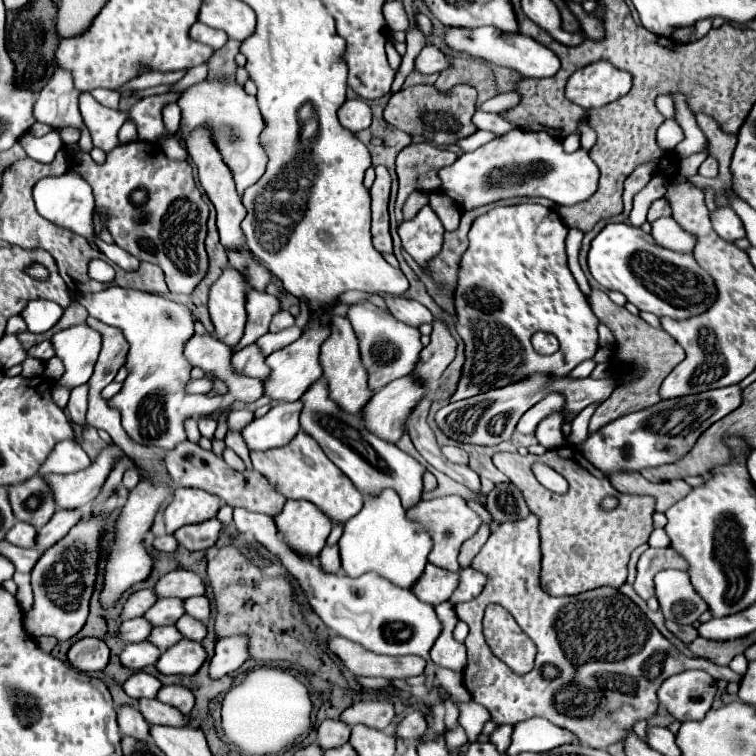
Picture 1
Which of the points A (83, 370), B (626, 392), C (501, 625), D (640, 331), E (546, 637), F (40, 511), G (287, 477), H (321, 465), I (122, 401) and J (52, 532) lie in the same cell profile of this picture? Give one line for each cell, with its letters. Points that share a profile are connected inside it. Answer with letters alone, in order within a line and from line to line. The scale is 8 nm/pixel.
A
B D
C
E
F
G H
I
J

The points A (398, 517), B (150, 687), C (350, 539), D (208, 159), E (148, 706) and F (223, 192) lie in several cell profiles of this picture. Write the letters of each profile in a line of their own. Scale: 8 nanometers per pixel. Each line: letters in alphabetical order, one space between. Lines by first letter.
A C
B
D F
E

